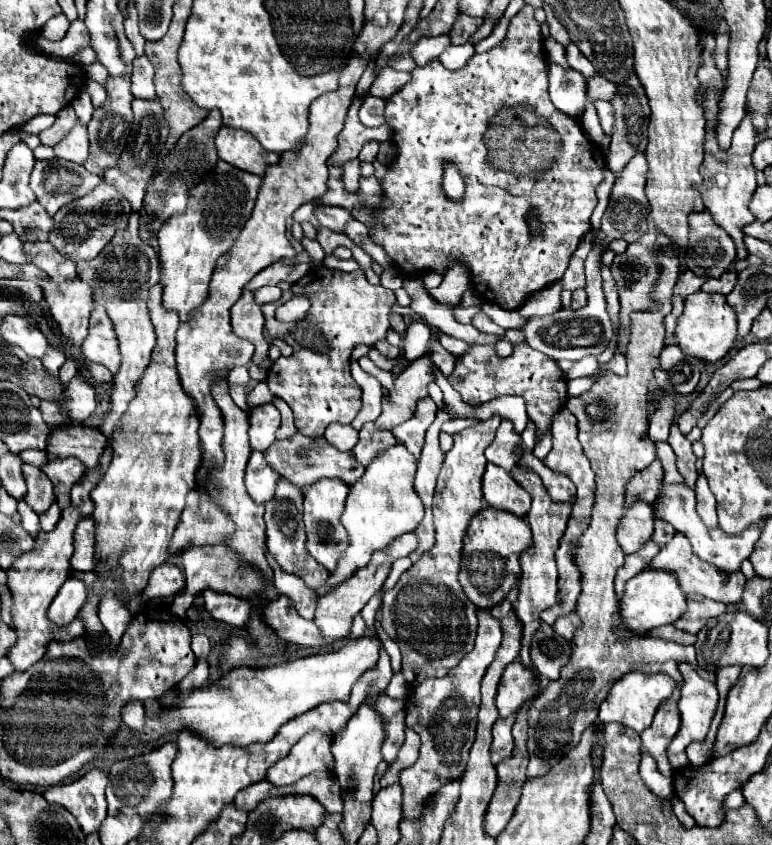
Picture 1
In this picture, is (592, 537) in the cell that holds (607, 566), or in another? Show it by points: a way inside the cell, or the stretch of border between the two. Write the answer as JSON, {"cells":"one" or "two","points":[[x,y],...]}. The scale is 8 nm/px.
{"cells":"one","points":[[595,551]]}

